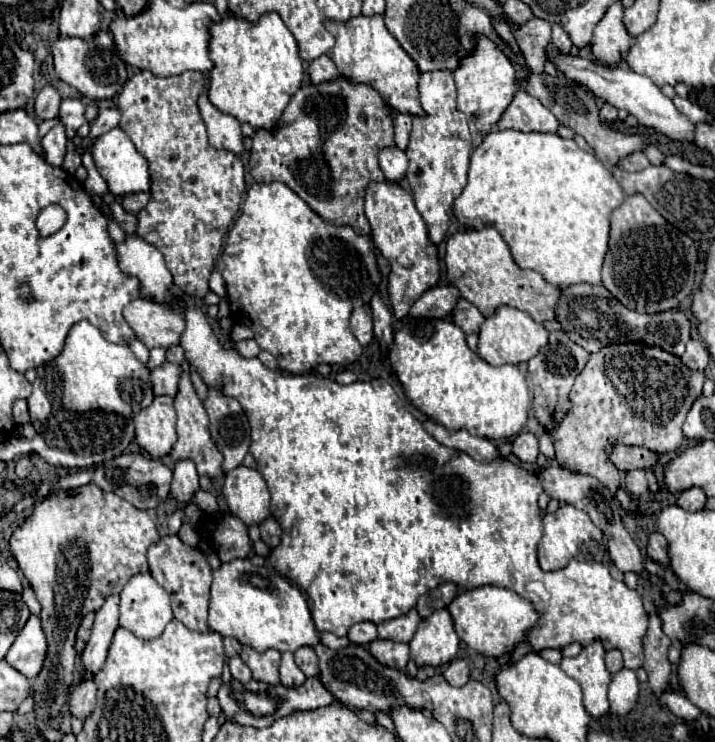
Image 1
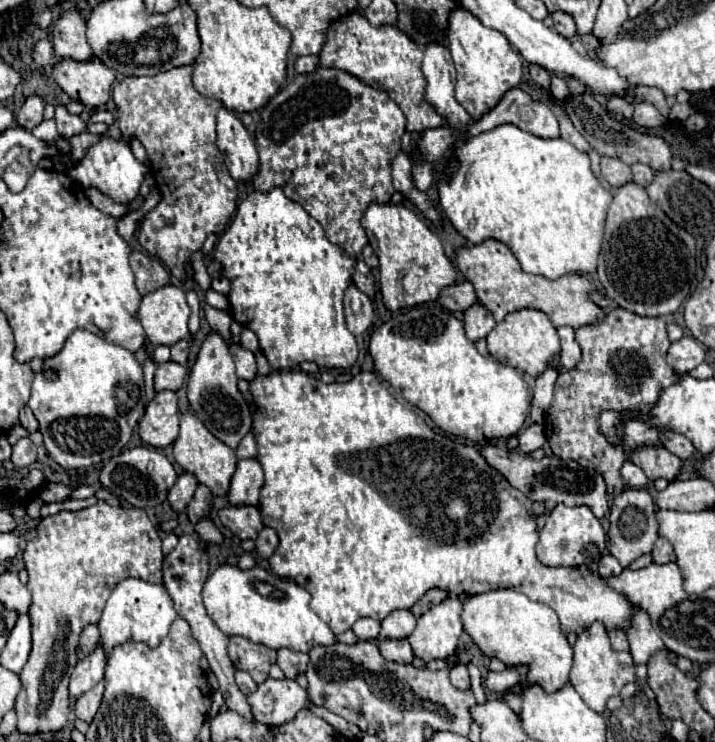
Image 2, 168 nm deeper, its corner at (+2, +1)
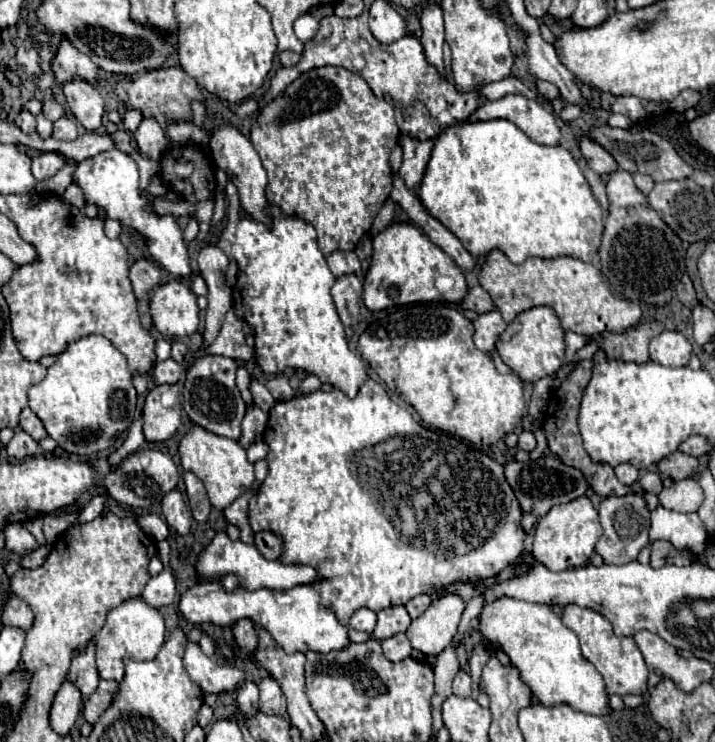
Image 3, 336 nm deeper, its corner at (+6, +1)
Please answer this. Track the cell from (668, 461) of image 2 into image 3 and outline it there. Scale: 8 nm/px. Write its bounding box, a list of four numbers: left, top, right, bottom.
[657,451,699,481]

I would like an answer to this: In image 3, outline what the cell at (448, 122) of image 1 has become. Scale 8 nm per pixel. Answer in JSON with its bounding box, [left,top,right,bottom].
[421,3,447,79]

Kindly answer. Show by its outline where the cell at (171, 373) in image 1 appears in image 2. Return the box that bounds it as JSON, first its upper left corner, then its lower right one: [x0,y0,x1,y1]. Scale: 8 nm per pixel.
[155,361,187,391]

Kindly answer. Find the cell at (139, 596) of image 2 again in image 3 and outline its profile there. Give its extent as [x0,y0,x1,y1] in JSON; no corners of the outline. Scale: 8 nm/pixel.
[95,597,165,679]

